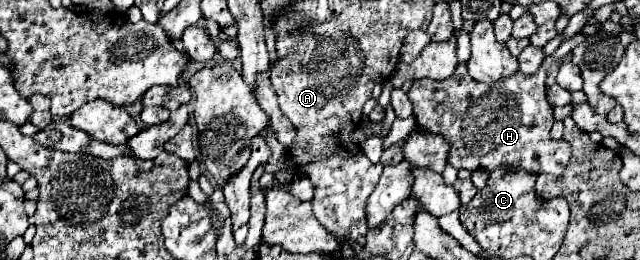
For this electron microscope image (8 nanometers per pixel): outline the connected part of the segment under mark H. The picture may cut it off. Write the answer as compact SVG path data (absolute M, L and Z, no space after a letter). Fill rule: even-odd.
M580 34L564 40L564 44L548 56L542 68L532 76L518 72L498 82L484 84L474 82L466 64L460 64L456 74L444 82L432 82L428 78L416 80L408 92L416 122L426 132L444 136L444 140L452 146L450 164L456 168L466 168L470 172L482 168L492 172L500 166L512 166L536 174L562 174L572 156L572 148L566 140L550 138L554 118L552 106L546 100L546 72L554 62L558 62L558 58L570 54L570 50L582 40L584 36ZM438 88L448 92L448 96L442 96L440 100L440 106L444 106L442 112L438 112Z

